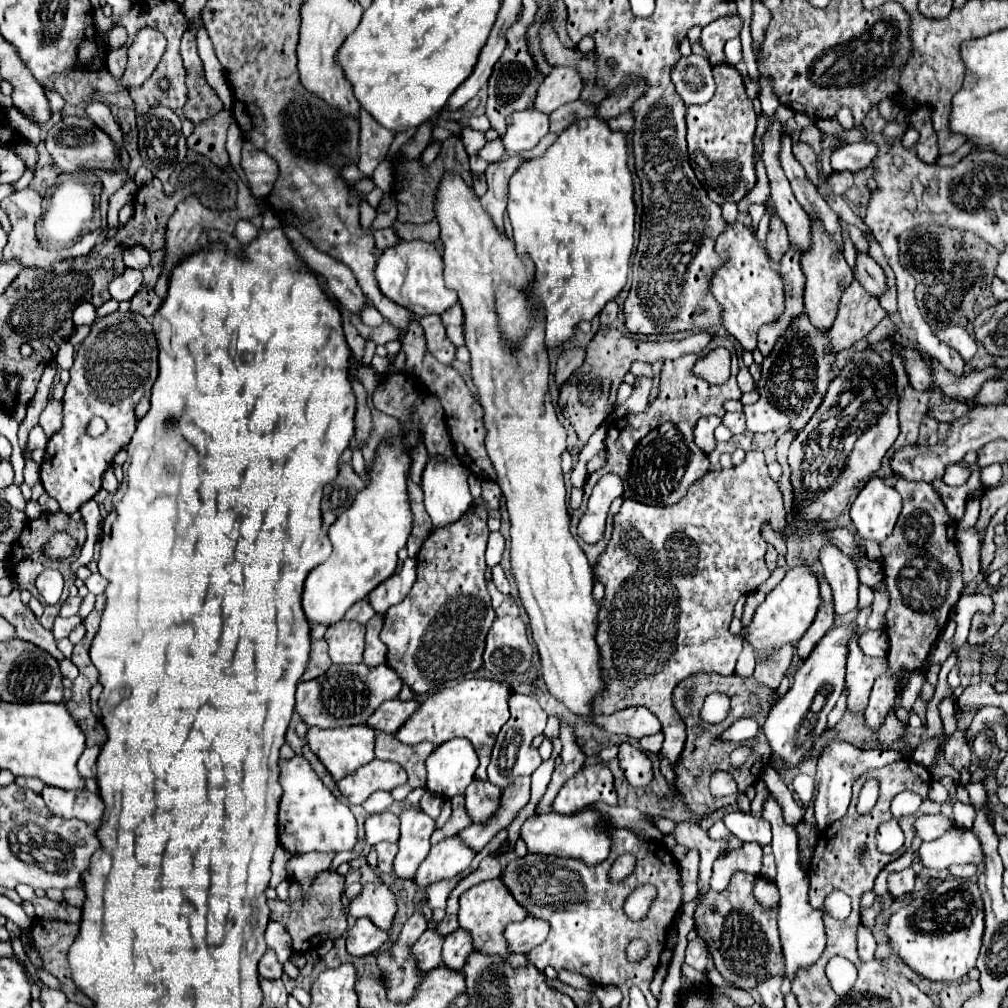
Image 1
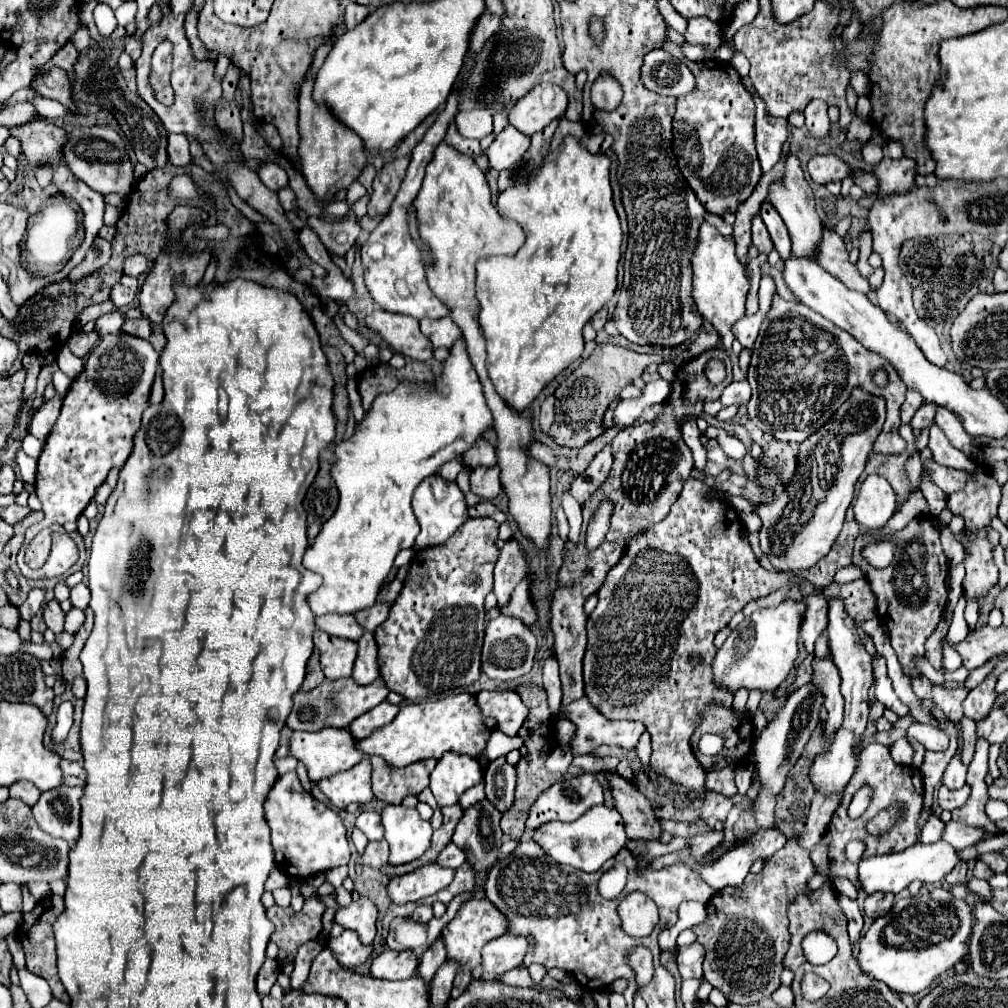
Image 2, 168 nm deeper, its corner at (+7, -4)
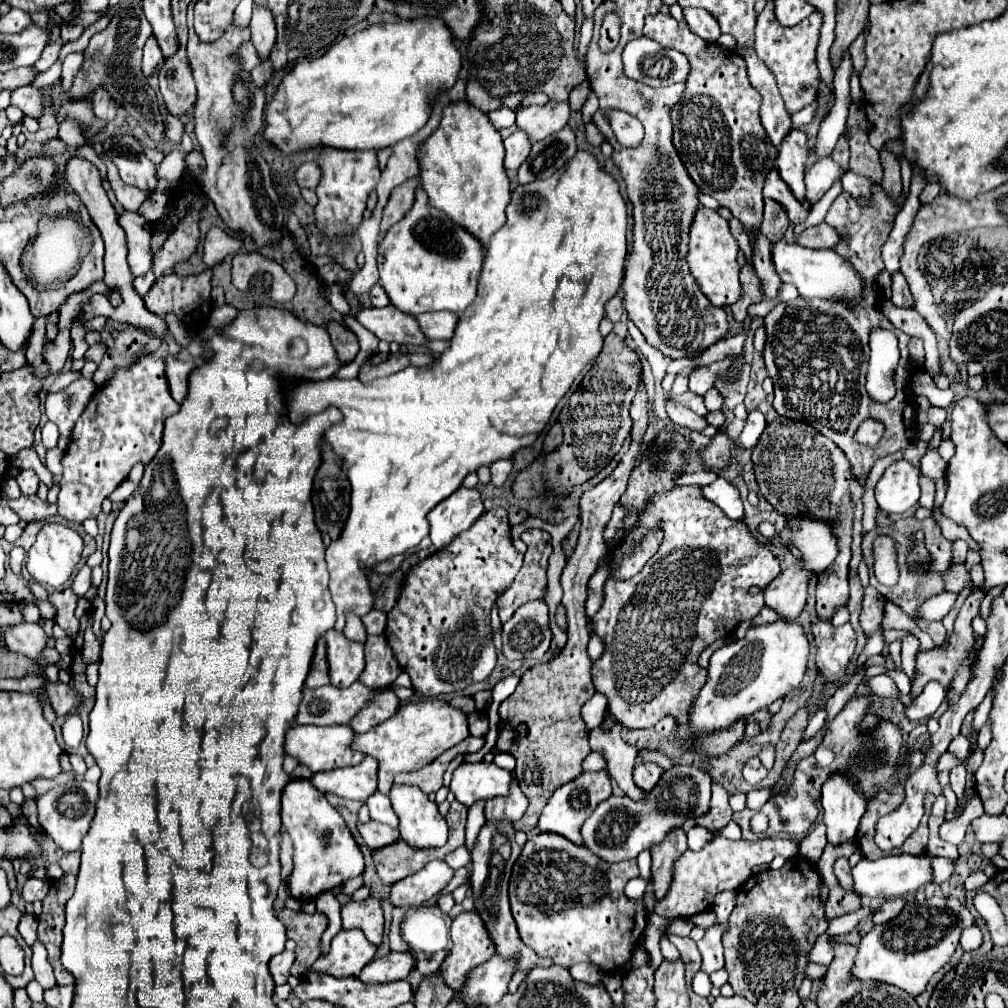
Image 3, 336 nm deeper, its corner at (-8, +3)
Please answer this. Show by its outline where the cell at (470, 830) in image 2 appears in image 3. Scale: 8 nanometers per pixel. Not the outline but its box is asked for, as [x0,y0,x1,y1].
[471,822,553,970]

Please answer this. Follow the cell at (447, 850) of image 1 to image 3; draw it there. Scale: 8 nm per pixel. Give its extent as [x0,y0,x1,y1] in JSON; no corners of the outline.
[389,860,453,908]

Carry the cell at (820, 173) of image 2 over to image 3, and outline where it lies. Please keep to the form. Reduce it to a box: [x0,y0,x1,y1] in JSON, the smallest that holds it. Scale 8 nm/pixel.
[805,158,841,204]

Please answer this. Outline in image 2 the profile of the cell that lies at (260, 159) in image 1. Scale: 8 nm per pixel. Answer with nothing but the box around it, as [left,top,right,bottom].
[258,161,288,191]

